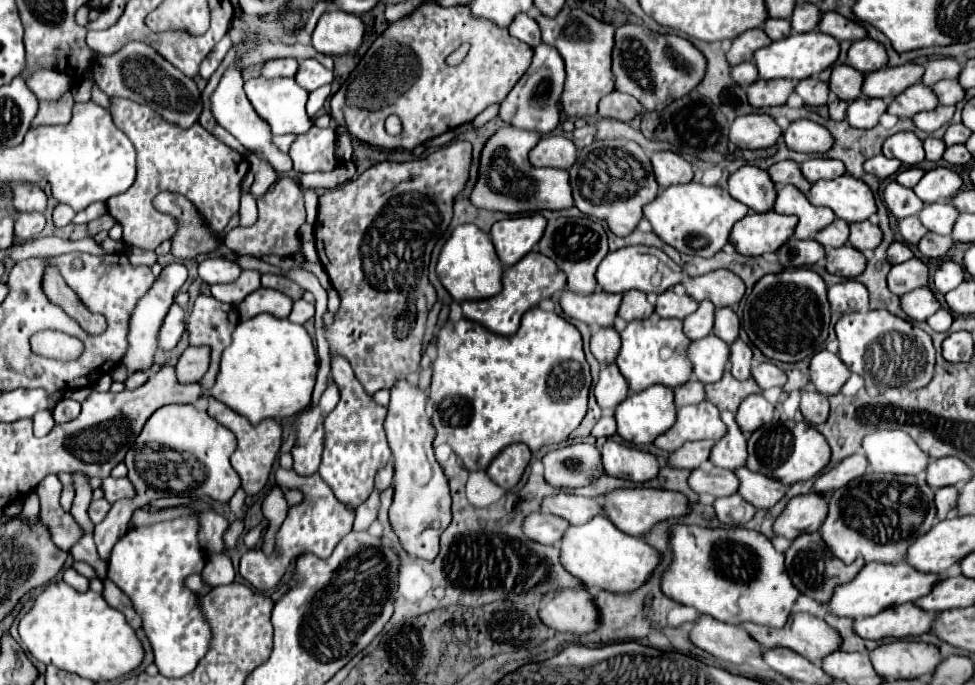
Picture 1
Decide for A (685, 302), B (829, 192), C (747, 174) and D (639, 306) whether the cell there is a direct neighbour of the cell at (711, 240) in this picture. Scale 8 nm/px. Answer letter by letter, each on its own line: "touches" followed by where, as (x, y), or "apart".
A: apart
B: apart
C: touches (737, 200)
D: apart

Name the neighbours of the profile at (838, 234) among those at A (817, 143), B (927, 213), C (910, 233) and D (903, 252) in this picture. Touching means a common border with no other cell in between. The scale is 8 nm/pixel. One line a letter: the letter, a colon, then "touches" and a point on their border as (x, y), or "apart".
A: apart
B: apart
C: apart
D: apart

